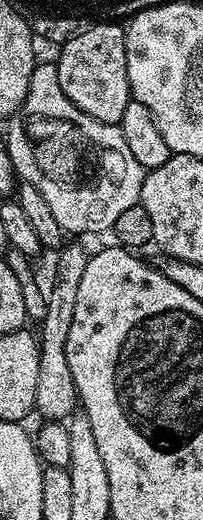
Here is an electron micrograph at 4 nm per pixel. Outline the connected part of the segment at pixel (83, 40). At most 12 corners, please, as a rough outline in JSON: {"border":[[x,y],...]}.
{"border":[[91,23],[61,45],[60,87],[100,122],[132,103],[126,30]]}

